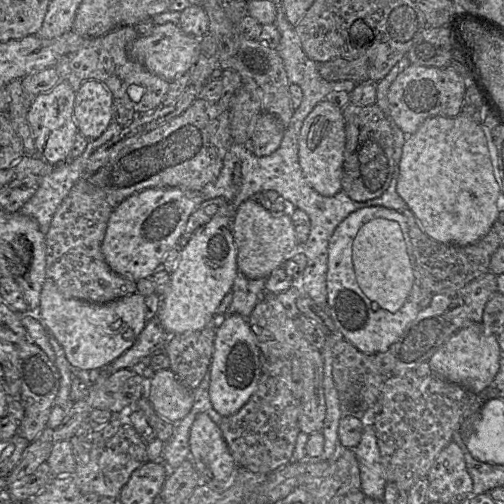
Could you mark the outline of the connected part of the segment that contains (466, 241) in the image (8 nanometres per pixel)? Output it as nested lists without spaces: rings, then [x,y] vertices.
[[[459,114],[455,117],[428,117],[403,145],[397,192],[415,214],[419,226],[432,239],[443,244],[472,245],[492,229],[499,211],[497,201],[502,193],[494,174],[482,123]]]

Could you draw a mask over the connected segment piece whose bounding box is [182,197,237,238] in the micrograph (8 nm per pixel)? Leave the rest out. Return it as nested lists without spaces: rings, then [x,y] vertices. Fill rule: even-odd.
[[[224,197],[205,200],[189,216],[182,237],[190,238],[198,227],[209,222],[214,216],[223,215],[233,219],[236,210],[237,207]]]

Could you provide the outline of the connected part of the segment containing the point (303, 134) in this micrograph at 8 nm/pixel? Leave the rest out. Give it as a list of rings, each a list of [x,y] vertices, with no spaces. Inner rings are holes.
[[[326,99],[320,101],[303,121],[298,137],[298,159],[308,184],[323,196],[334,196],[342,189],[345,143],[346,131],[342,109]]]

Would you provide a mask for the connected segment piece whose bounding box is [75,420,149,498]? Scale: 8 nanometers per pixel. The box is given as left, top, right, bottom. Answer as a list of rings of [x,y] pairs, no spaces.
[[[124,420],[112,437],[103,443],[91,446],[86,465],[76,466],[75,474],[81,493],[94,492],[100,497],[118,498],[133,471],[149,461],[146,447],[147,443],[143,442],[133,426]]]

